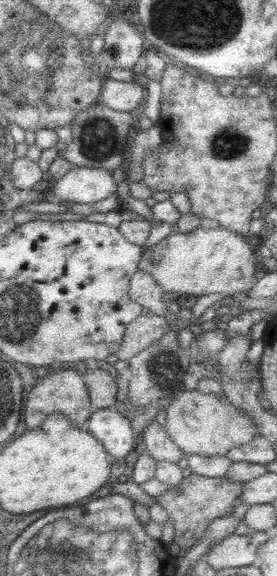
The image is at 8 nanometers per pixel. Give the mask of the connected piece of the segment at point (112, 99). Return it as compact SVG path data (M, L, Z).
M106 79L101 87L97 104L116 112L135 113L138 105L144 101L144 91L135 81L122 82Z

